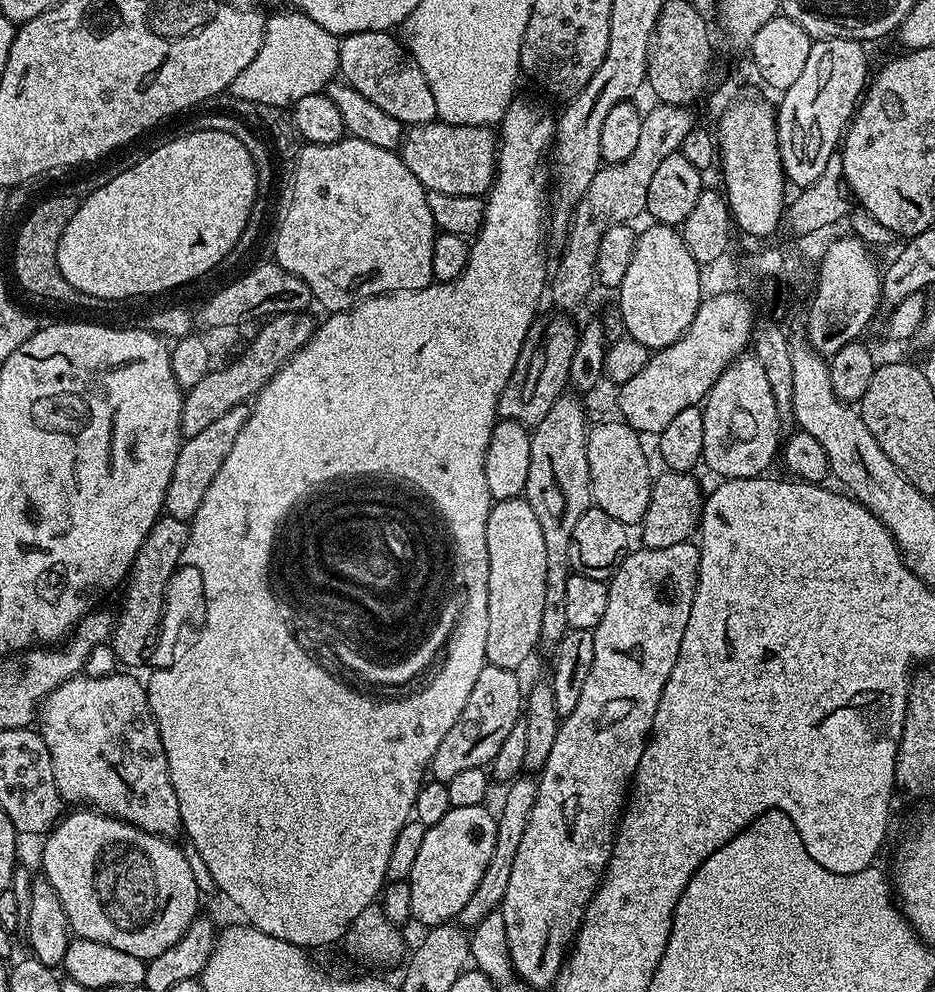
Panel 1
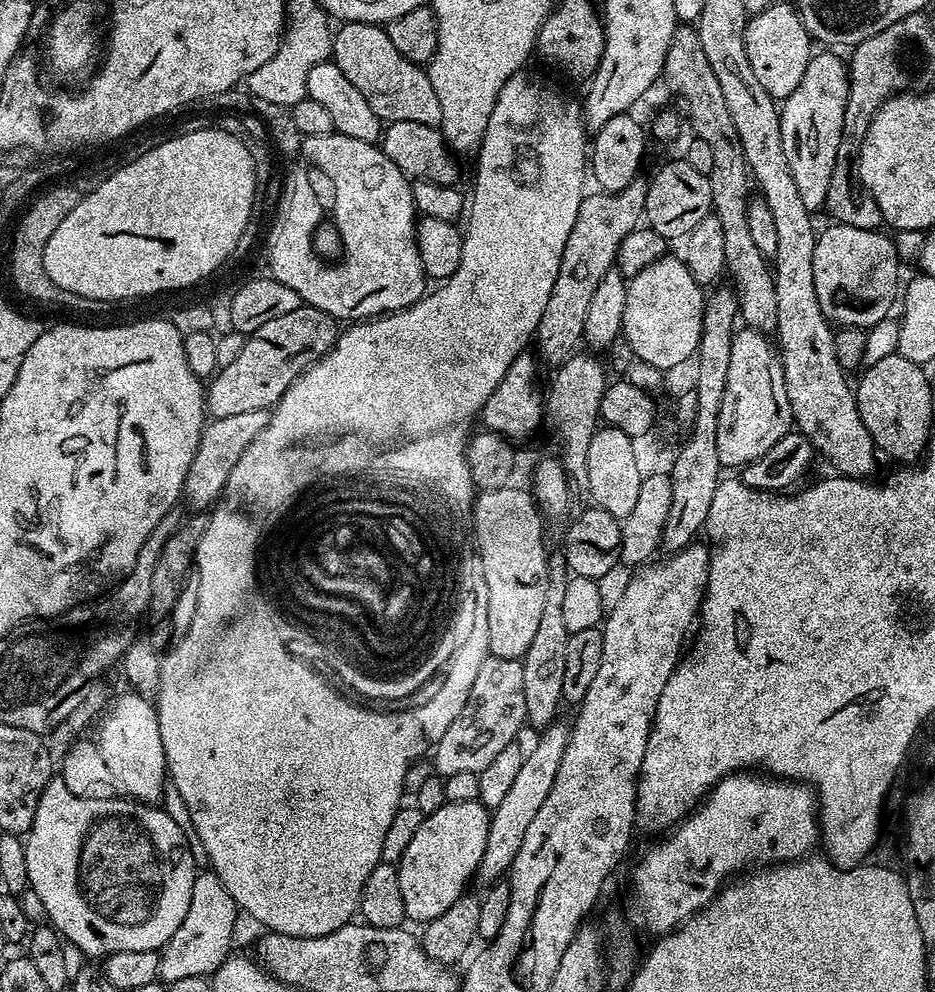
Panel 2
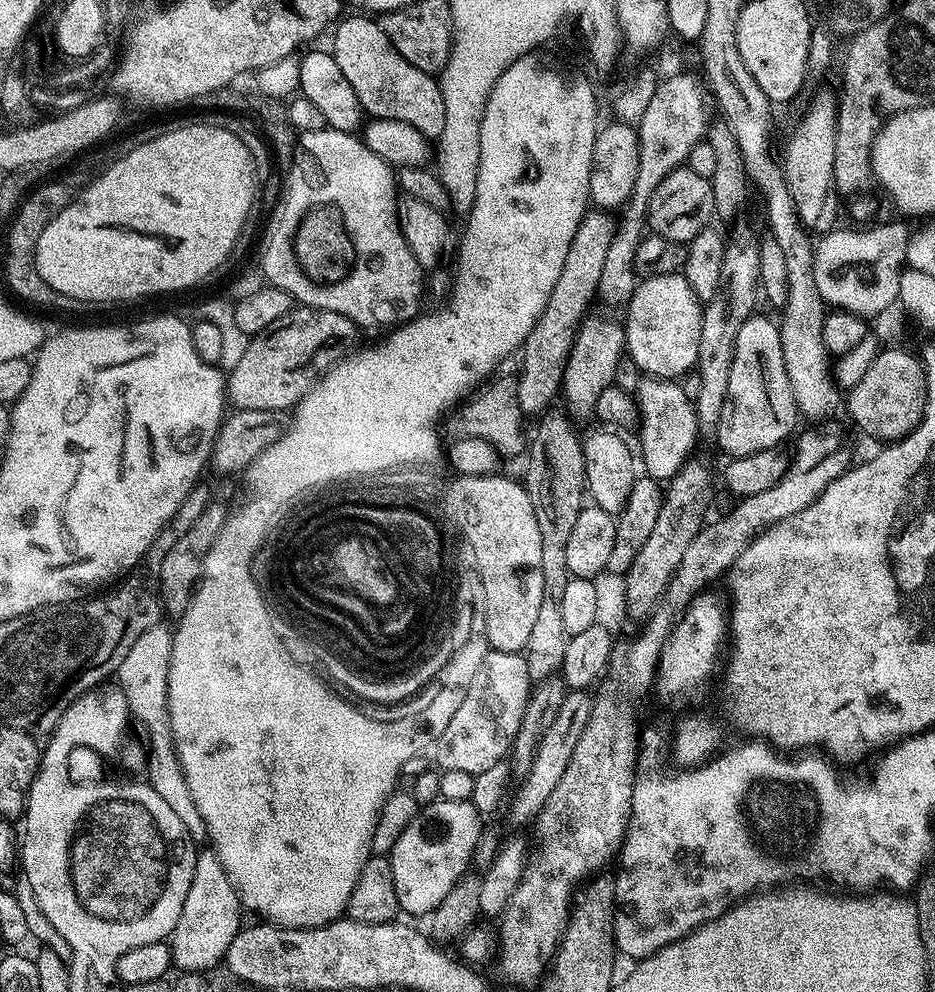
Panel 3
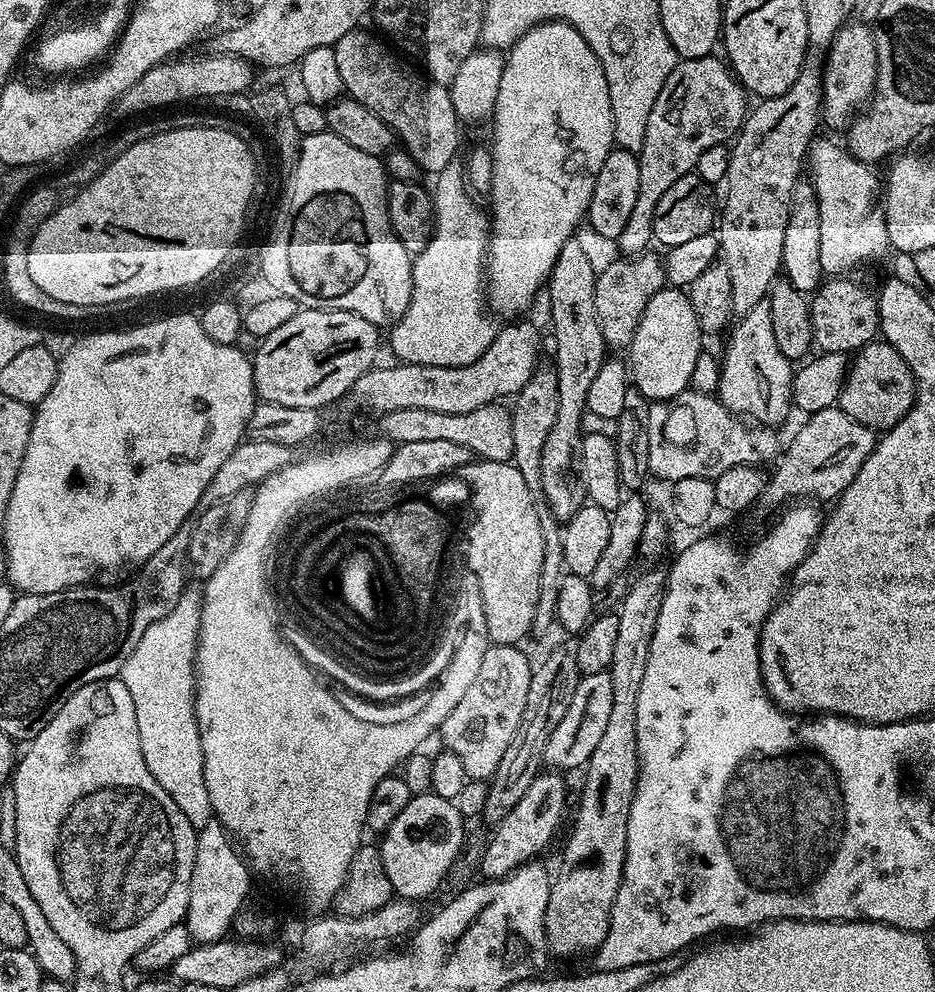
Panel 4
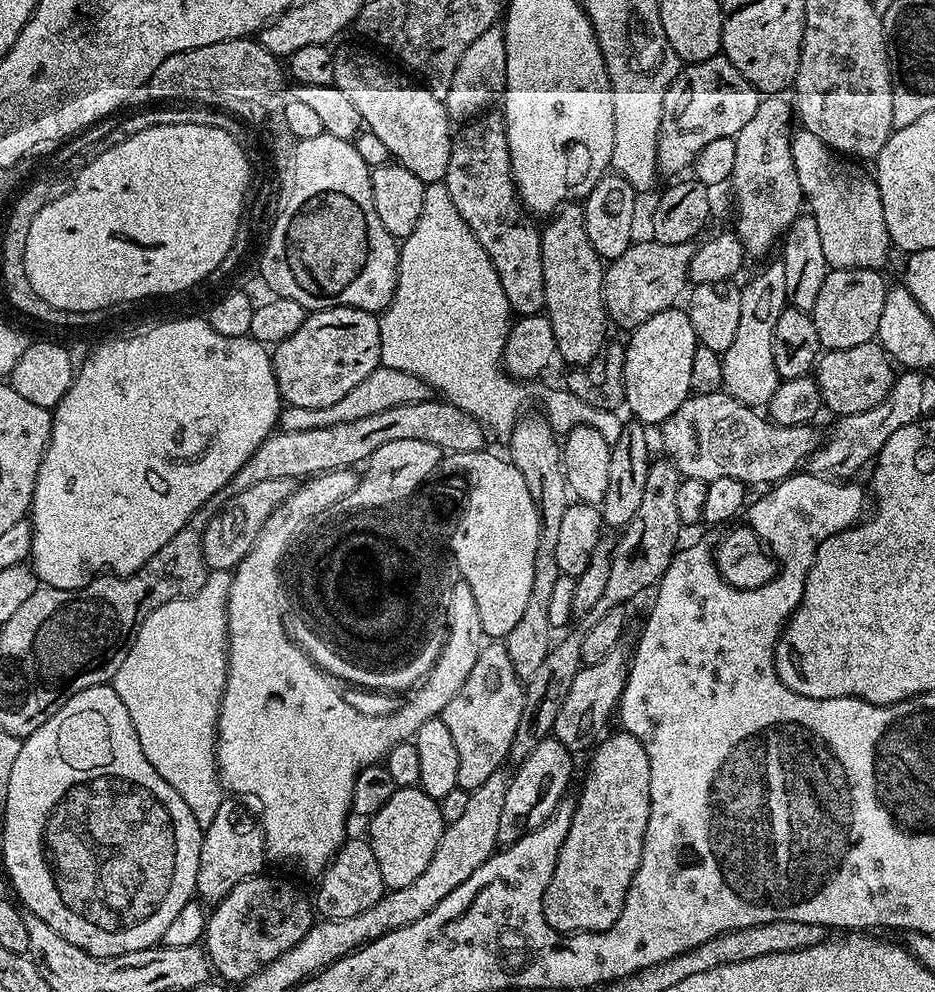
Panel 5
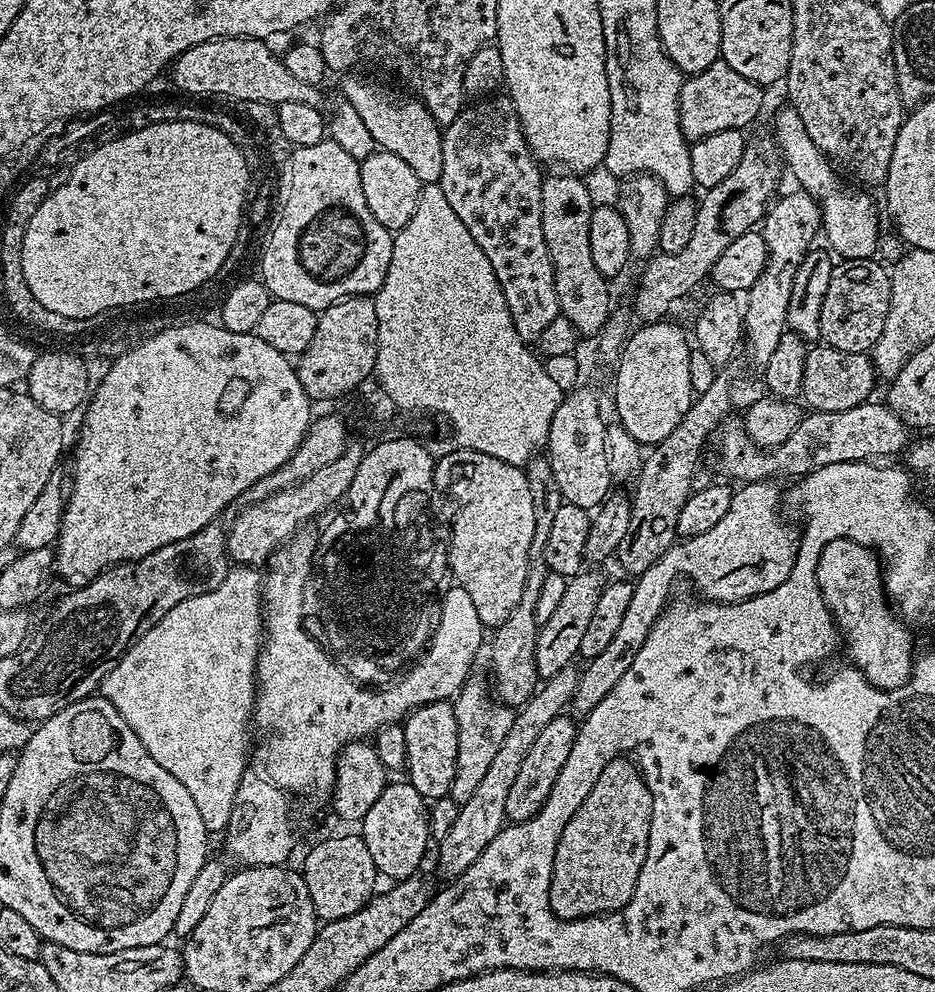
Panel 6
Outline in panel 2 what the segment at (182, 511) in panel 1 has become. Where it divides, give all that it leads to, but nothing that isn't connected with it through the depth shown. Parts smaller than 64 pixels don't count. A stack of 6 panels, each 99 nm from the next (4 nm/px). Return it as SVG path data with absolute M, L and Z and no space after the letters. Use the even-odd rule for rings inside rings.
M249 410L247 414L230 414L230 418L212 420L205 427L198 450L194 454L194 462L190 462L182 493L183 499L186 504L188 500L192 510L211 509L220 499L230 478L230 470L238 466L238 458L242 458L250 442L254 442L254 438L258 438L258 434L266 430L269 415L269 410Z

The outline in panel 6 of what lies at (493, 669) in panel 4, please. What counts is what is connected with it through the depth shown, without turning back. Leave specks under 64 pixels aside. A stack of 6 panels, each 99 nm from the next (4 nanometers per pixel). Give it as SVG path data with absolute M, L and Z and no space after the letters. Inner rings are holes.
M469 678L468 681L460 687L452 704L454 718L458 722L458 766L454 766L454 782L450 782L448 795L452 796L454 802L458 805L470 802L470 797L474 795L475 788L482 782L482 777L486 775L486 770L491 765L493 758L498 755L498 749L502 746L503 740L506 739L506 733L510 731L514 715L513 709L509 708L506 704L500 703L500 701L493 696L487 679L476 679L477 678Z

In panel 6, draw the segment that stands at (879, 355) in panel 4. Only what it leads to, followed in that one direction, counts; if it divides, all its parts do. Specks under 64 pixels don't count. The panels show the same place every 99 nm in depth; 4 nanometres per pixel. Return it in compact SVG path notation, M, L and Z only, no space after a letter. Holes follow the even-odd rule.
M827 346L809 347L808 357L806 358L806 366L802 374L802 400L805 405L813 412L841 412L842 410L850 410L854 406L865 403L869 399L868 396L872 392L872 387L878 384L876 375L876 367L872 365L872 357L868 352L843 352L842 350L834 350Z

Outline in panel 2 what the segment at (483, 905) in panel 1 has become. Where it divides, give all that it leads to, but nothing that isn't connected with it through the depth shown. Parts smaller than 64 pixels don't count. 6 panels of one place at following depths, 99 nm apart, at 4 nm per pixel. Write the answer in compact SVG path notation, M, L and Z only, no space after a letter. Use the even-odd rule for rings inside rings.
M553 722L540 732L540 741L534 750L526 753L522 762L522 770L516 775L510 791L498 807L491 809L488 817L488 837L486 850L482 850L482 862L474 877L475 883L491 886L503 881L511 873L514 858L518 858L518 850L522 850L522 842L526 838L526 830L534 823L542 802L546 802L546 794L550 794L550 786L554 786L554 778L558 774L558 765L562 762L562 754L566 752L566 742L570 731L567 723Z

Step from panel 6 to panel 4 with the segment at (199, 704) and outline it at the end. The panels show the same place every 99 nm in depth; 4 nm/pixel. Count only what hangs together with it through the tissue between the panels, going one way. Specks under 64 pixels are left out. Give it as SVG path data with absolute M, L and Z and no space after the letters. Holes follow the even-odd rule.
M185 590L182 598L174 602L174 610L166 618L158 618L138 638L138 646L130 650L130 658L126 658L119 674L134 701L146 770L154 774L154 782L174 798L178 810L186 814L186 822L197 830L214 819L210 794L206 794L202 742L196 721L196 643L203 606L199 591Z

